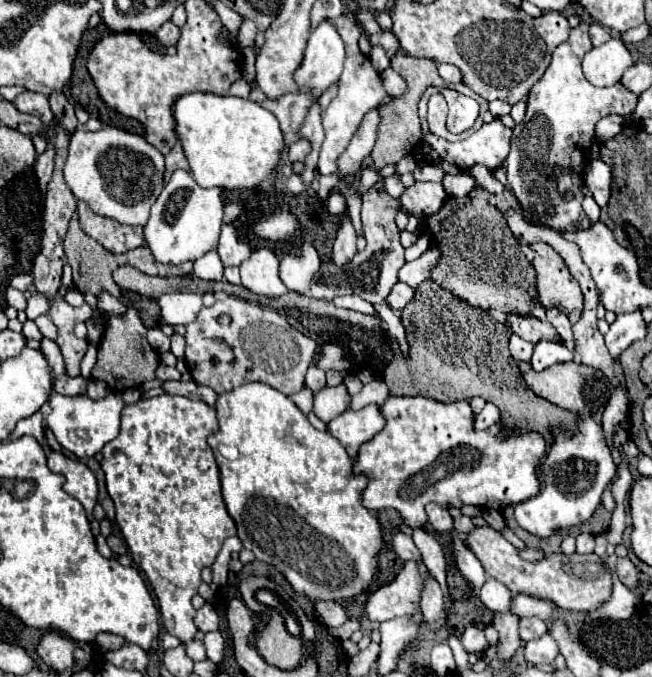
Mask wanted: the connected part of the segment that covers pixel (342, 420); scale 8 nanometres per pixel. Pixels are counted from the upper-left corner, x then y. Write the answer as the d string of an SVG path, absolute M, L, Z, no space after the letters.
M371 403L361 411L343 411L339 417L329 421L329 431L343 443L349 457L355 459L363 443L371 441L385 427L381 405Z

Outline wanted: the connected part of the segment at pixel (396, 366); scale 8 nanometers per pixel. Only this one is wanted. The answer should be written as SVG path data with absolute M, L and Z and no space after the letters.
M427 279L415 289L415 297L401 311L401 323L407 333L409 357L405 359L399 345L389 337L393 361L389 363L389 371L383 373L389 395L423 395L437 401L467 401L479 395L501 409L501 435L507 435L513 427L539 431L545 435L548 446L554 440L553 431L557 427L569 433L577 431L577 413L551 405L525 385L517 363L511 361L507 353L509 335L505 325L495 321L487 311L459 301L443 287L435 285L435 281Z

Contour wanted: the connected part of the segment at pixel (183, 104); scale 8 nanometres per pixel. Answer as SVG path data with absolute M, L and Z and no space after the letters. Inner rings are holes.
M187 93L175 101L173 111L179 141L201 187L221 187L227 191L253 189L277 197L277 173L285 139L271 111L249 99L213 93Z

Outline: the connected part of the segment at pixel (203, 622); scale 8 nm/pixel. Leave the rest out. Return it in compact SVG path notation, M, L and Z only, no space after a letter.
M205 603L205 605L196 612L194 623L197 625L197 629L203 631L203 633L217 631L217 627L219 627L219 615L217 615L217 611L213 609L211 603Z

